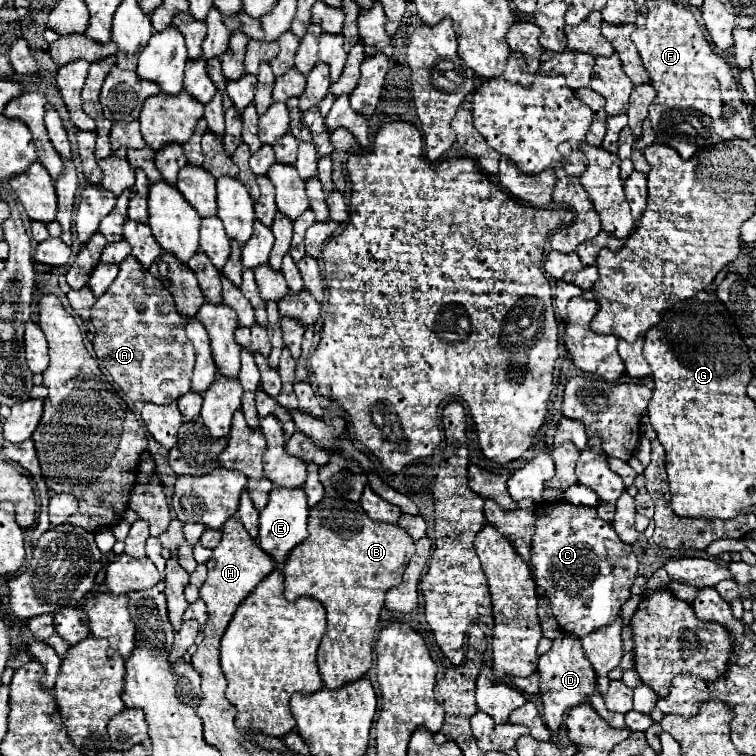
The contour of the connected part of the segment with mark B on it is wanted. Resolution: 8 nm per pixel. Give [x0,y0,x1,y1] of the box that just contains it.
[282,497,415,689]

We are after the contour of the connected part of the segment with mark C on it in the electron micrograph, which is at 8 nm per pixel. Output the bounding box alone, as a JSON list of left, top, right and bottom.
[530,501,638,639]

